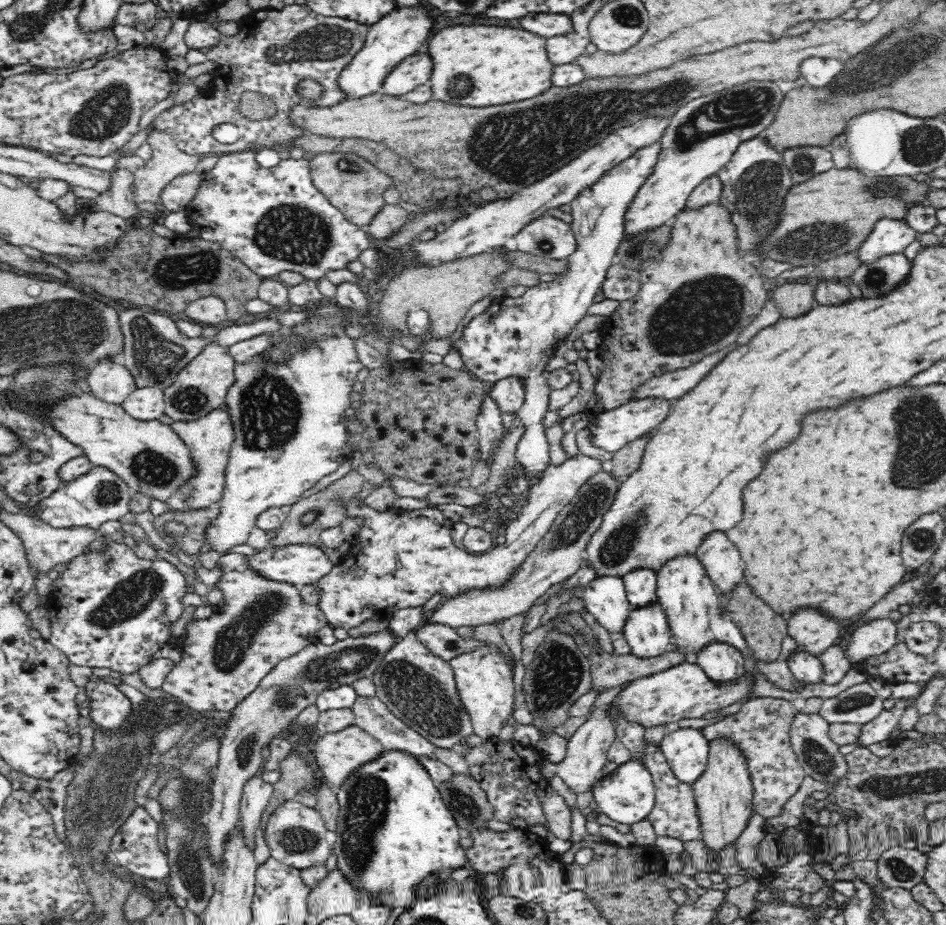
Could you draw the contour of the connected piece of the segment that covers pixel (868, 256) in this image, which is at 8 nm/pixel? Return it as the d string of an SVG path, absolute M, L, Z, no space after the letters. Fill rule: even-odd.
M884 218L879 220L867 239L855 251L861 264L876 263L884 256L904 252L904 248L916 240L916 231L906 222Z

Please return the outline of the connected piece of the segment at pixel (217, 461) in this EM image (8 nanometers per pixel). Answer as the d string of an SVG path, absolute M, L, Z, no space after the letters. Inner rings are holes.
M220 406L216 412L202 416L190 422L174 422L171 429L180 436L185 447L188 448L193 471L191 475L170 495L165 498L167 512L206 511L218 505L224 488L226 488L226 468L229 462L229 453L232 441L235 439L233 426L224 412L225 406Z

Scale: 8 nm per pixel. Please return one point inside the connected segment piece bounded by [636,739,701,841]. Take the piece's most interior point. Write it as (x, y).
(674, 815)

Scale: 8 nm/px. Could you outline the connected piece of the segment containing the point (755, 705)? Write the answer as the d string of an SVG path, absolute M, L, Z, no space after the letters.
M754 697L748 699L737 713L699 730L709 744L724 740L745 758L754 788L753 813L764 820L777 818L785 812L786 804L800 789L807 775L790 740L792 722L798 714L791 700Z

